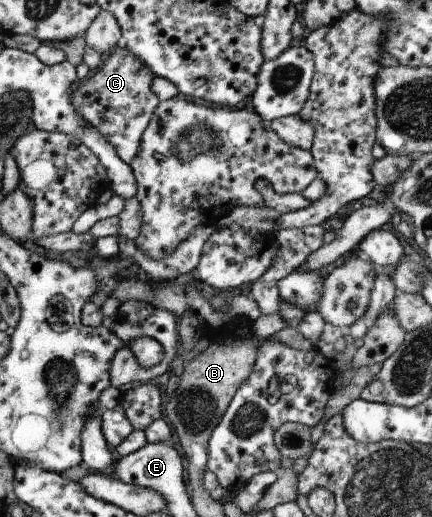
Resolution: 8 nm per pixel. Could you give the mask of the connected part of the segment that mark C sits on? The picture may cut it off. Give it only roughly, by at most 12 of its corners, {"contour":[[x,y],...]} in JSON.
{"contour":[[122,44],[73,91],[128,164],[161,102]]}

